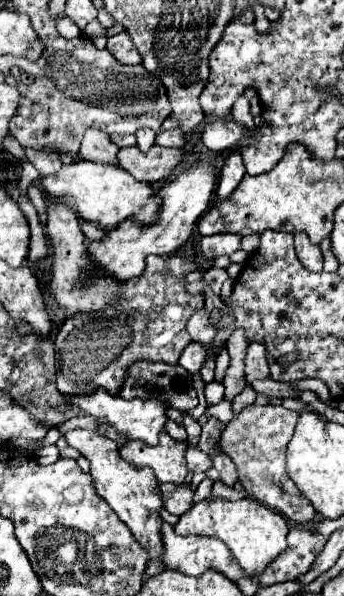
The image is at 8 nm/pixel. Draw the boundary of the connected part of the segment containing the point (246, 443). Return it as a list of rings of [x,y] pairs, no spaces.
[[[252,404],[228,422],[222,434],[222,450],[234,460],[240,482],[252,498],[284,514],[292,522],[308,524],[318,516],[318,512],[298,490],[298,486],[288,478],[286,470],[286,442],[294,432],[298,416],[300,412],[288,410],[282,405]]]

